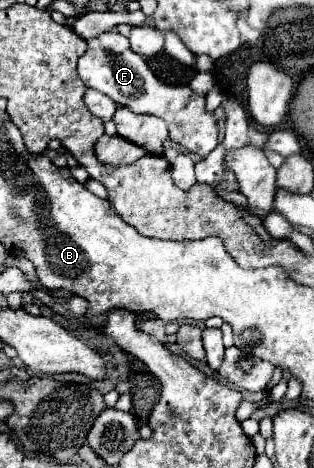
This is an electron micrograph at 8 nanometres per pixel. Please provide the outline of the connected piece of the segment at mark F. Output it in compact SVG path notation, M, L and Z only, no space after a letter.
M103 32L95 38L87 40L87 52L79 58L79 78L89 86L95 88L103 94L107 94L109 98L113 98L119 106L129 108L135 114L151 114L157 118L163 118L169 126L169 138L173 142L177 142L179 146L183 146L187 152L193 152L201 158L207 158L207 154L211 150L215 150L217 146L217 118L213 116L213 112L207 112L205 108L205 95L194 92L188 85L175 86L175 84L165 84L161 82L147 66L145 58L137 56L131 48L129 48L129 40L125 36L121 36L119 32Z

